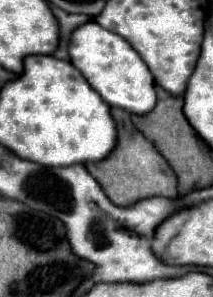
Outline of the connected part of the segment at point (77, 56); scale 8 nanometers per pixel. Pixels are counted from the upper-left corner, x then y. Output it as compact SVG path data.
M91 21L73 31L73 39L69 43L71 63L85 75L89 85L111 105L119 107L127 113L147 115L155 101L155 83L153 75L139 57L139 53L117 33L103 29L99 23Z

